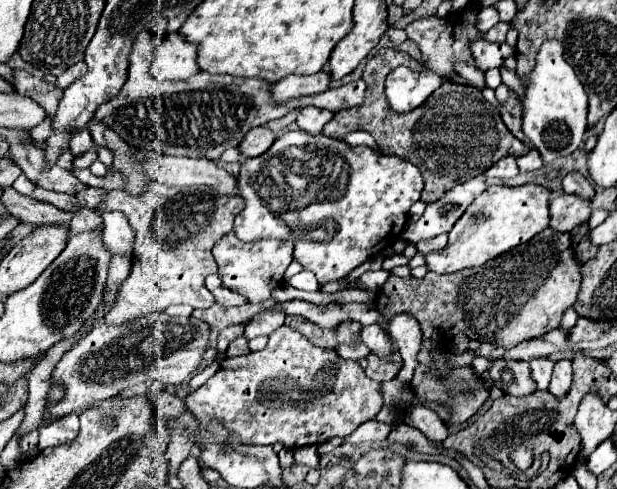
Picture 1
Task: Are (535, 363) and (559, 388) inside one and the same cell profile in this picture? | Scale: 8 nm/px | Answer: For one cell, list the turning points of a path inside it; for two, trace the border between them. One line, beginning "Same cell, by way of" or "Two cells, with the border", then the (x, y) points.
Two cells, with the border (547, 390), (551, 382), (551, 377), (556, 362)

